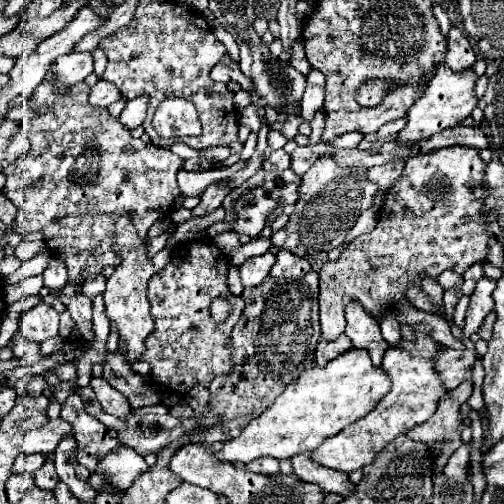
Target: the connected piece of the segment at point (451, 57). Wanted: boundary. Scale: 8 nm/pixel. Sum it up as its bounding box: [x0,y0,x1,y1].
[444,26,476,72]

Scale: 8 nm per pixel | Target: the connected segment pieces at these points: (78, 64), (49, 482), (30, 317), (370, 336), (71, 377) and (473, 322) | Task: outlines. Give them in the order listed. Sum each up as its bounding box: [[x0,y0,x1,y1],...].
[[50,52,94,94],[34,460,58,492],[18,302,58,344],[345,302,388,366],[52,362,77,384],[462,276,496,338]]

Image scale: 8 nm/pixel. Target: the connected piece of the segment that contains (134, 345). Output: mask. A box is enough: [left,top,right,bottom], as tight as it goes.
[104,220,154,366]

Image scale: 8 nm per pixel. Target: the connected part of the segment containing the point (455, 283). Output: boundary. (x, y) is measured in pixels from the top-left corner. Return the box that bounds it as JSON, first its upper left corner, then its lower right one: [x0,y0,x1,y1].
[438,272,464,290]

